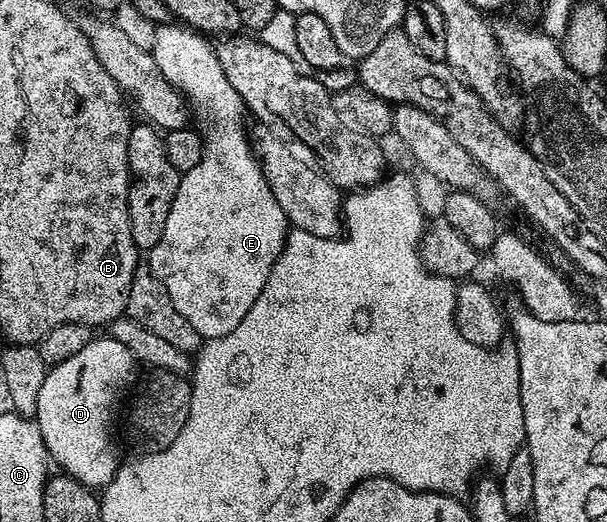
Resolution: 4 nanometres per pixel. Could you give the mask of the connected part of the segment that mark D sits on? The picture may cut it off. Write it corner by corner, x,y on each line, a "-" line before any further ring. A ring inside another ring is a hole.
98,335
92,343
88,343
88,347
72,355
72,359
49,366
44,387
40,387
36,420
40,435
44,435
51,462
55,466
58,464
65,476
74,477
95,491
101,490
113,479
120,464
118,449
114,446
114,420
118,417
118,408
126,397
126,391
134,381
134,368
134,356
128,347
124,347
124,343
116,343
116,339
109,335

